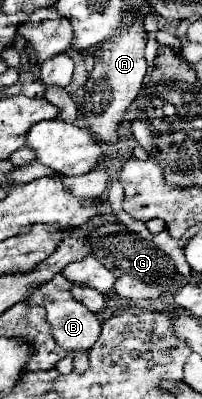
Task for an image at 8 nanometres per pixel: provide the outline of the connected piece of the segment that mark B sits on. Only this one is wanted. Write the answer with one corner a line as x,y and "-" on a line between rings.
57,273
45,285
37,287
27,297
27,303
29,305
43,305
47,309
47,323
53,329
53,339
57,341
57,345
61,345
69,353
73,353
73,351
89,351
93,347
93,343
97,341
97,335
101,333
101,321
97,319
95,313
91,313
85,305
81,305
79,301
75,301
71,297
71,283
61,273

